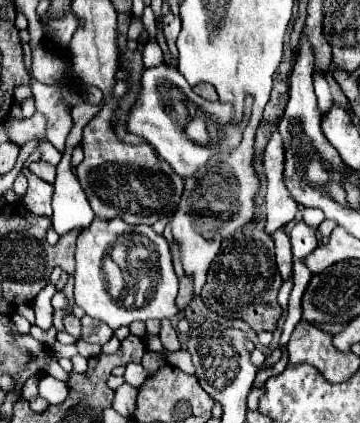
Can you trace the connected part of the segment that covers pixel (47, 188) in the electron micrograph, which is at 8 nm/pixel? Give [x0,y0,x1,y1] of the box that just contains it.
[21,166,53,216]

